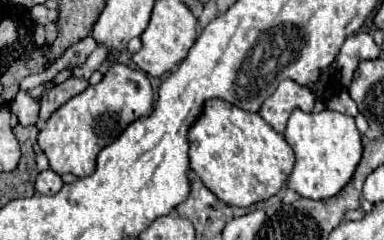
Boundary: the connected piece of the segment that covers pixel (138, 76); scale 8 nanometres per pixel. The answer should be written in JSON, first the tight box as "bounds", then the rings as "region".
{"bounds":[39,63,153,177],"region":[[[113,63],[97,85],[89,85],[83,93],[71,97],[59,107],[47,123],[39,127],[39,147],[49,159],[55,173],[73,173],[87,177],[97,167],[97,155],[103,147],[111,145],[129,123],[147,117],[153,111],[153,89],[143,71],[129,69],[127,65]]]}

